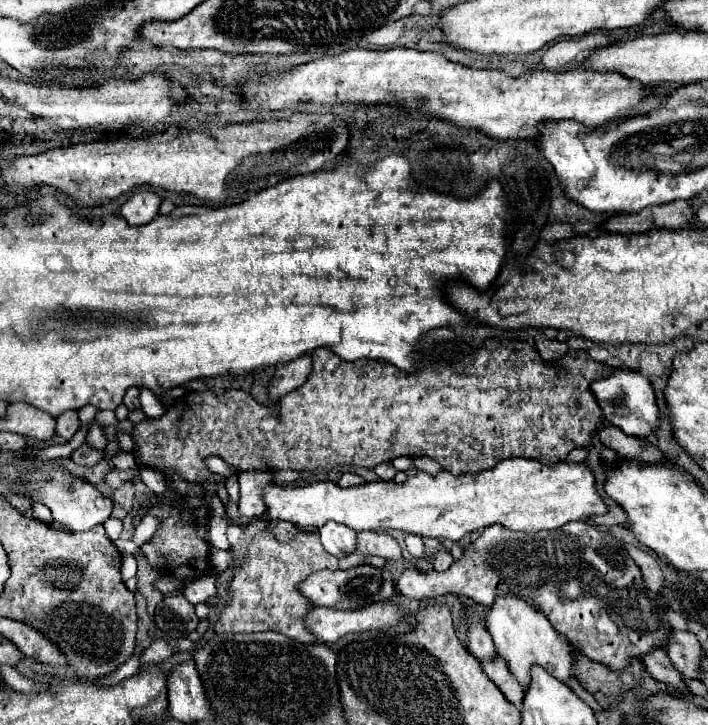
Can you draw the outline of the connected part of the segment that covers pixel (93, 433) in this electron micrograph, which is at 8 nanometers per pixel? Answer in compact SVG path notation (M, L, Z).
M94 424L90 430L88 430L88 436L86 436L86 442L92 446L92 448L104 448L106 446L106 434L102 430L102 426Z

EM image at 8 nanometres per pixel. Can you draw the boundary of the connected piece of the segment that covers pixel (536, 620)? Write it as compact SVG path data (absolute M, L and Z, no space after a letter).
M504 596L504 598L496 600L496 604L488 610L486 622L488 622L488 632L494 638L498 656L502 656L508 662L508 668L512 670L514 678L524 688L530 686L532 666L546 668L554 678L558 678L564 684L568 684L570 680L576 678L574 676L574 652L572 652L570 644L564 640L564 636L560 636L554 630L550 620L534 606L526 604L524 600L520 600L516 596Z

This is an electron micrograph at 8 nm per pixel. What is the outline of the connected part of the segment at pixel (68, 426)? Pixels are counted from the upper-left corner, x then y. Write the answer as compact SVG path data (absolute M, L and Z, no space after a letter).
M66 412L64 416L56 418L56 432L64 440L72 440L72 436L78 432L78 428L80 428L80 420L78 420L76 412Z

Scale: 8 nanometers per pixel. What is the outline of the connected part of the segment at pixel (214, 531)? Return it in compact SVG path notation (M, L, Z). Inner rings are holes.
M212 518L208 522L208 542L216 548L222 548L222 550L228 550L230 544L226 540L226 518Z

